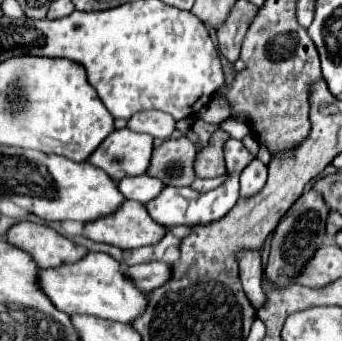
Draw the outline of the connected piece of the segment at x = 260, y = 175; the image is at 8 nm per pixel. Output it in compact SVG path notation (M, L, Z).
M253 159L241 173L241 197L255 195L257 191L261 191L265 181L267 181L267 167L259 159Z

